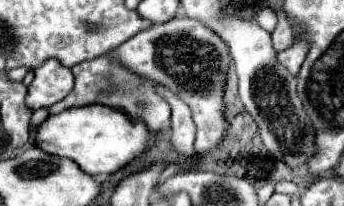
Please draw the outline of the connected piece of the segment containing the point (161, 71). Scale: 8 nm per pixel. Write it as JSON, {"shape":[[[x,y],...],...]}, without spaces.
{"shape":[[[174,17],[168,23],[152,25],[136,33],[124,45],[112,51],[112,57],[138,75],[144,75],[176,93],[190,109],[196,123],[196,153],[208,153],[220,147],[228,135],[224,117],[224,81],[228,79],[230,51],[212,29],[190,17]]]}

